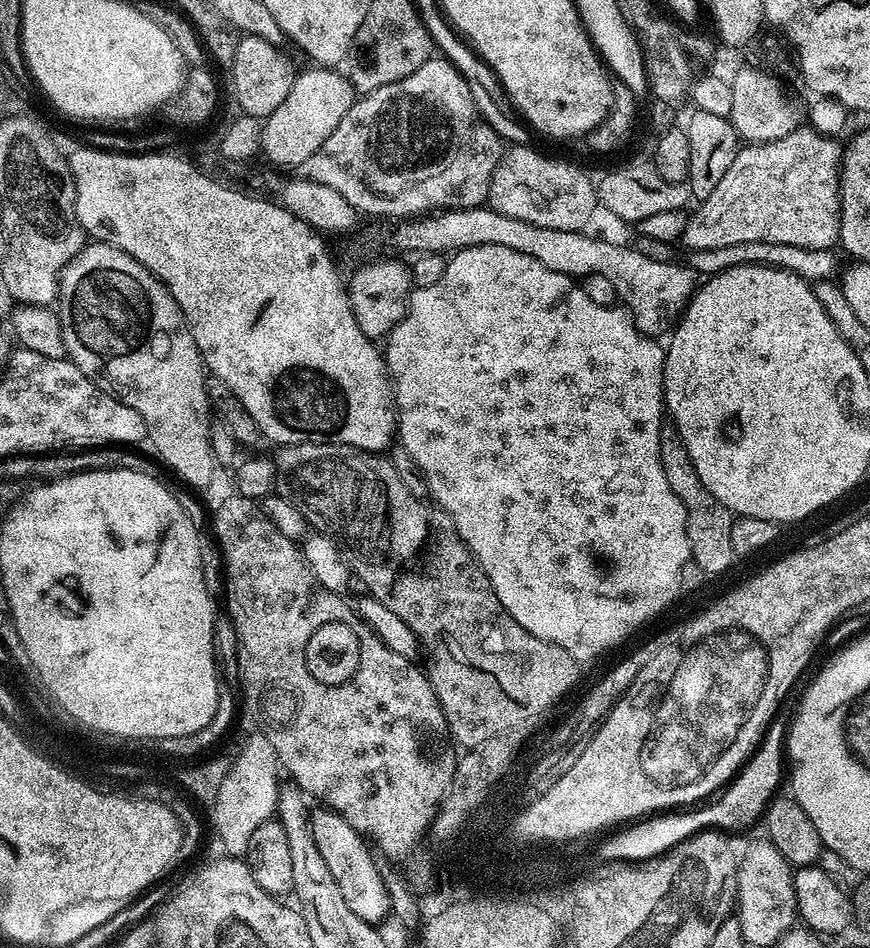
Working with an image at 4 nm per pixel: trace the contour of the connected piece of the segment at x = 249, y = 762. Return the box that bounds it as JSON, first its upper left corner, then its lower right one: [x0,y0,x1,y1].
[218,730,280,856]

